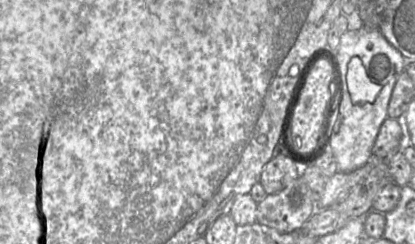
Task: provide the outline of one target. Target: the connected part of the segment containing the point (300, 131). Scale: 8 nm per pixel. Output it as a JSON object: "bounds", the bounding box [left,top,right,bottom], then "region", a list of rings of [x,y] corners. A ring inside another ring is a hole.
{"bounds":[291,54,341,153],"region":[[[327,54],[326,56],[320,55],[316,57],[303,78],[300,86],[299,101],[292,119],[291,143],[296,150],[303,153],[312,153],[318,149],[324,133],[329,110],[339,91],[341,91],[341,89],[337,82],[337,71],[333,56]]]}

